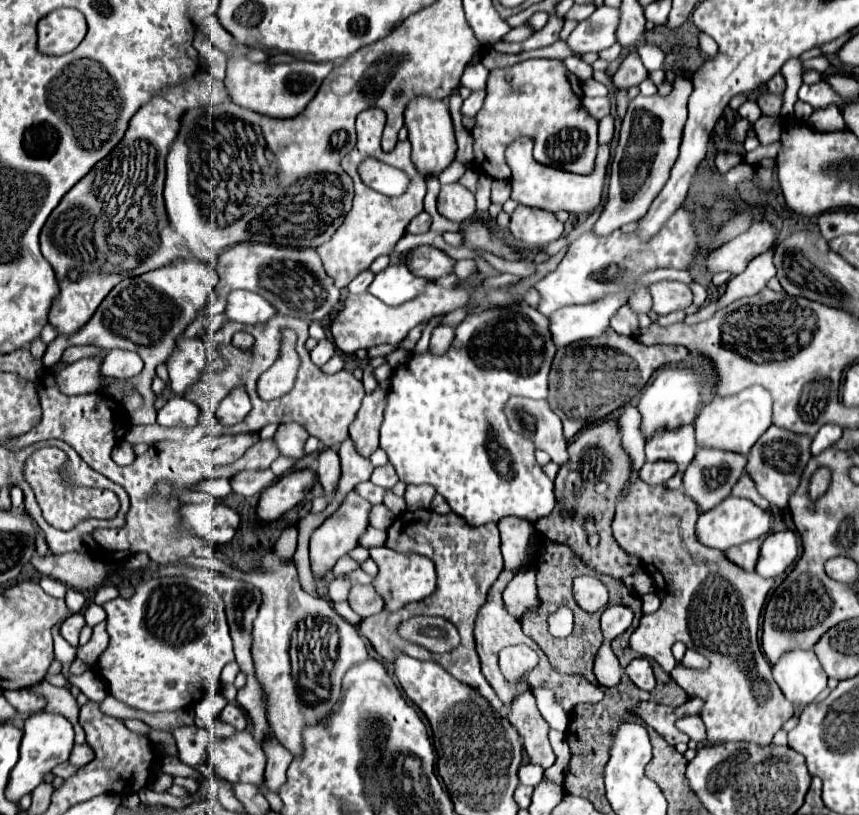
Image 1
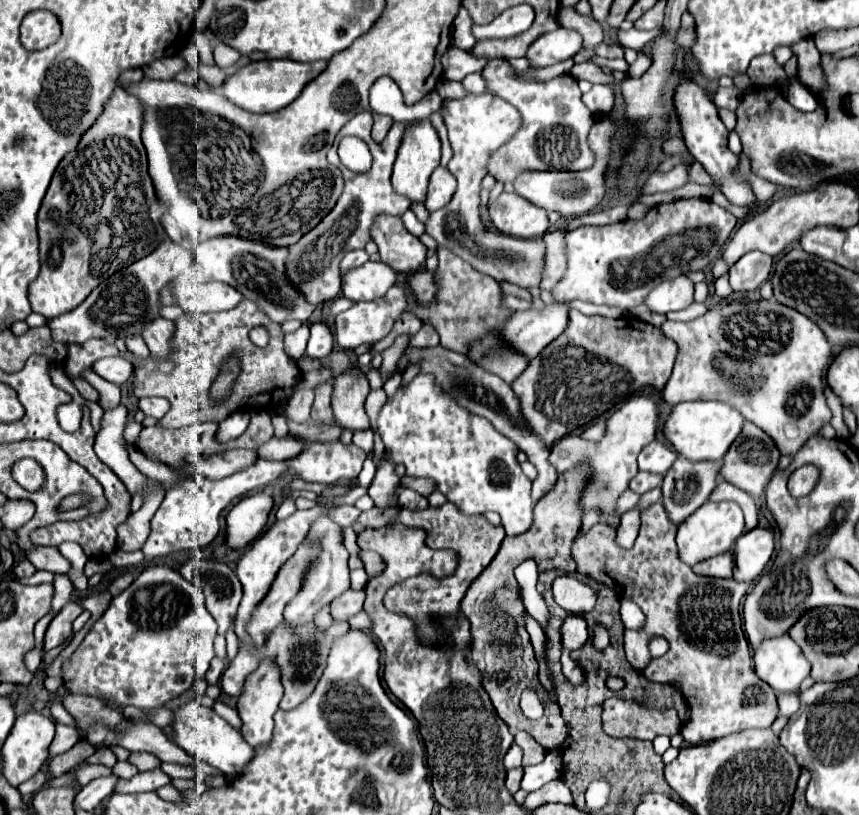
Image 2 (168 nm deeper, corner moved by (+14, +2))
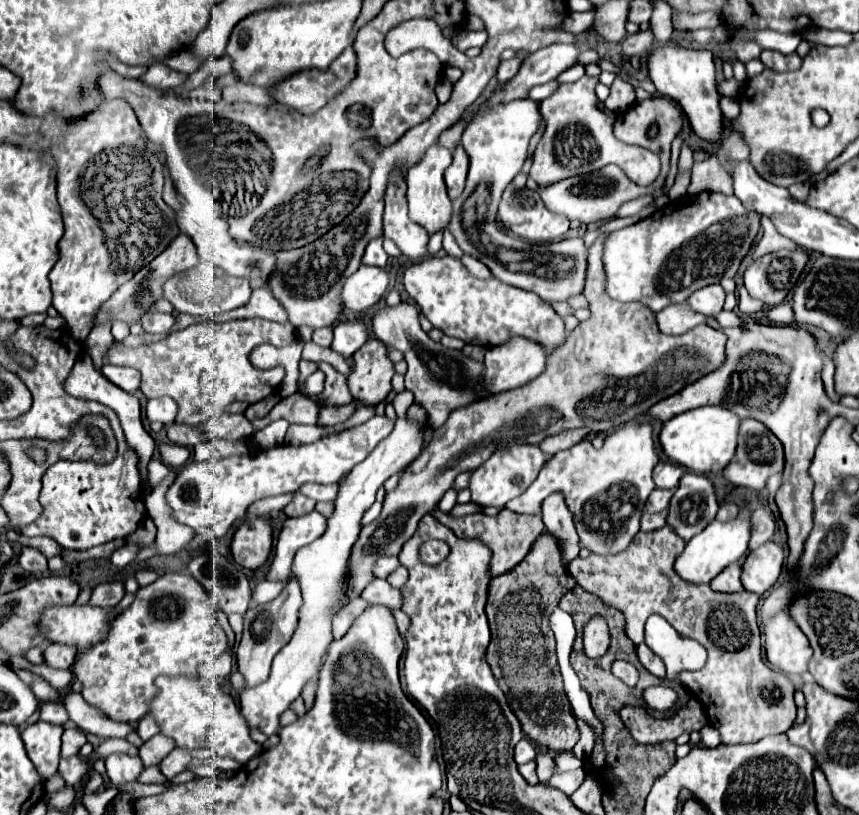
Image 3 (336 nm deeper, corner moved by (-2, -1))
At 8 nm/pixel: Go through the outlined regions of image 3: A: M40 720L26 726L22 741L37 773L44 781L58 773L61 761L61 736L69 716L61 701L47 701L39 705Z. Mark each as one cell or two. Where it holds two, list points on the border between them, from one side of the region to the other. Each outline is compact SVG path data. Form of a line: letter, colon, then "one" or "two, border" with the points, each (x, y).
A: two, border (40, 719), (53, 723), (65, 726)

